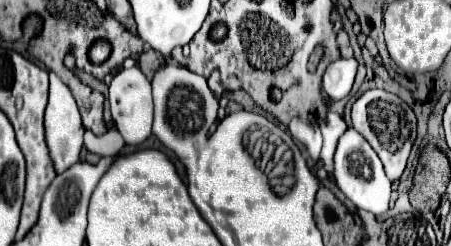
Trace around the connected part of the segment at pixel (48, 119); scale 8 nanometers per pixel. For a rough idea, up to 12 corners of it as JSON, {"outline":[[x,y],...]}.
{"outline":[[49,70],[45,140],[57,172],[79,160],[85,128],[71,90]]}

